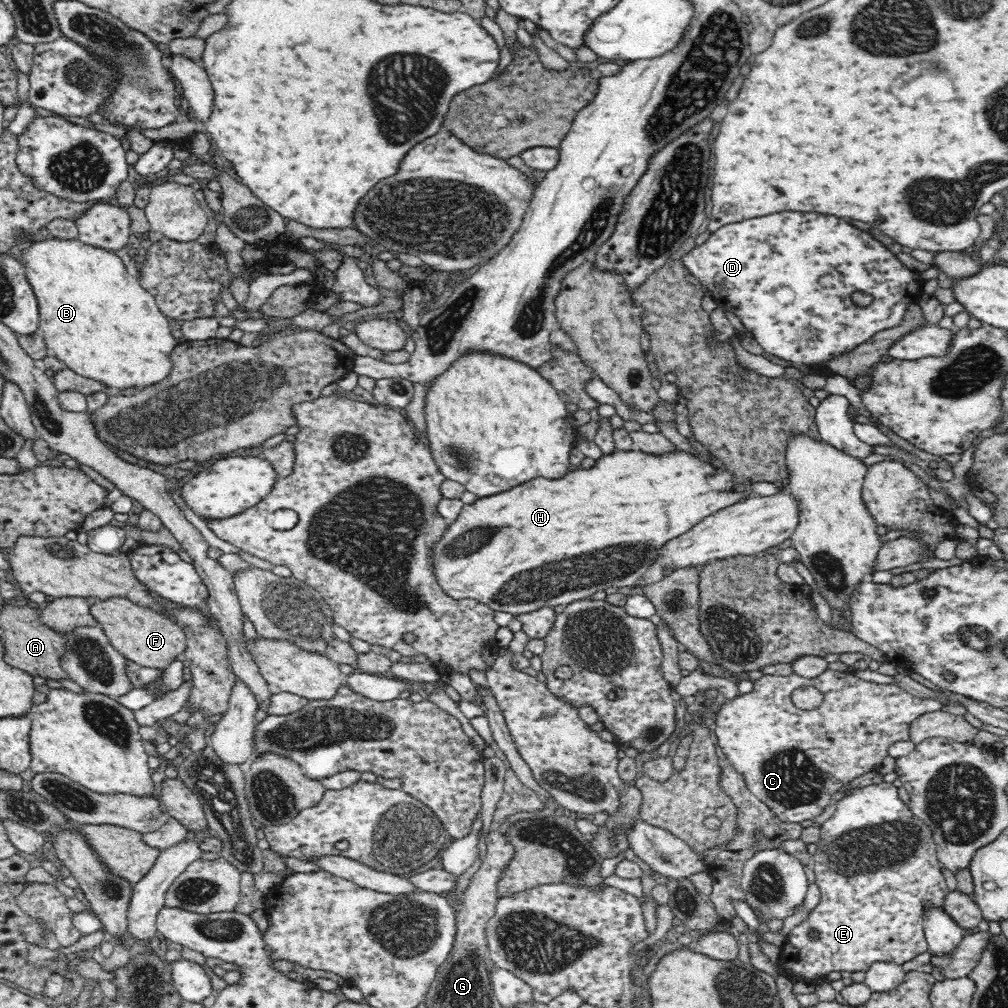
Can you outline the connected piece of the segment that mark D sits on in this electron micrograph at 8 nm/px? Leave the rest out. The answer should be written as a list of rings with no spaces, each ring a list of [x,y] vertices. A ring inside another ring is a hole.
[[[778,212],[778,214],[770,214],[770,216],[760,216],[760,218],[752,218],[743,222],[736,222],[710,235],[707,241],[694,248],[683,260],[688,271],[694,275],[694,278],[702,281],[707,286],[709,293],[717,304],[725,306],[730,312],[734,312],[740,320],[745,331],[752,334],[752,337],[760,344],[764,351],[768,354],[774,354],[783,359],[788,359],[798,363],[805,363],[810,366],[825,362],[830,356],[852,350],[858,344],[866,342],[874,334],[886,330],[886,328],[894,328],[902,324],[906,307],[909,304],[916,303],[922,297],[921,287],[924,284],[920,280],[920,274],[908,270],[903,266],[892,252],[886,250],[886,247],[880,242],[876,242],[870,234],[866,234],[864,230],[858,230],[850,224],[846,224],[840,218],[828,216],[828,214],[810,214],[810,212]],[[852,292],[866,292],[873,296],[873,301],[867,307],[856,307],[850,299]]]

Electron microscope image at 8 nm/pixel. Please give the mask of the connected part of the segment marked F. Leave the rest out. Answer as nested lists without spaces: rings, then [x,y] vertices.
[[[125,598],[98,600],[90,608],[90,613],[99,622],[110,644],[128,660],[144,668],[164,671],[180,654],[186,653],[187,637],[175,622],[149,608],[140,608]]]

